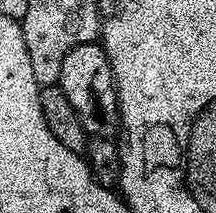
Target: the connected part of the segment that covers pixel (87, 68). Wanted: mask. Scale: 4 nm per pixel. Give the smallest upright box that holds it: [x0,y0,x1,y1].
[57,43,120,138]

